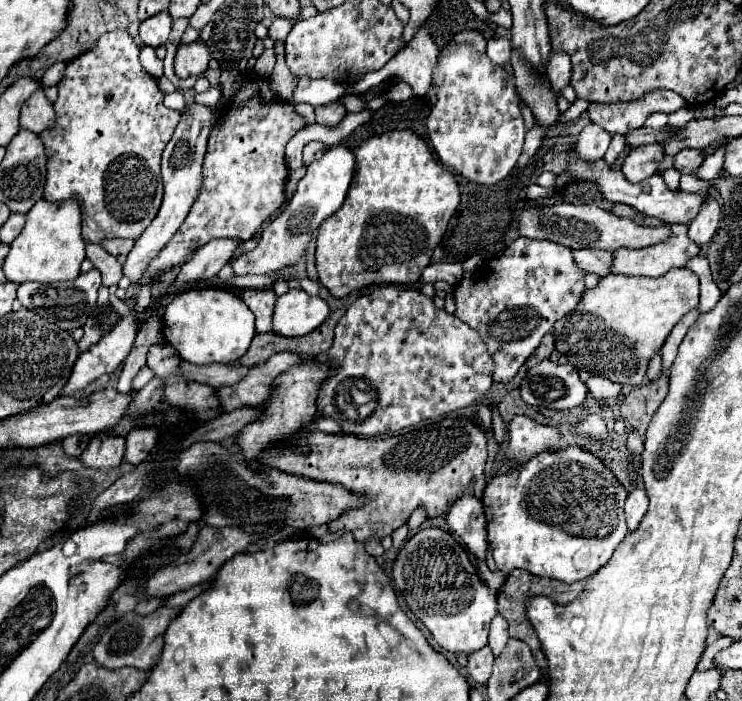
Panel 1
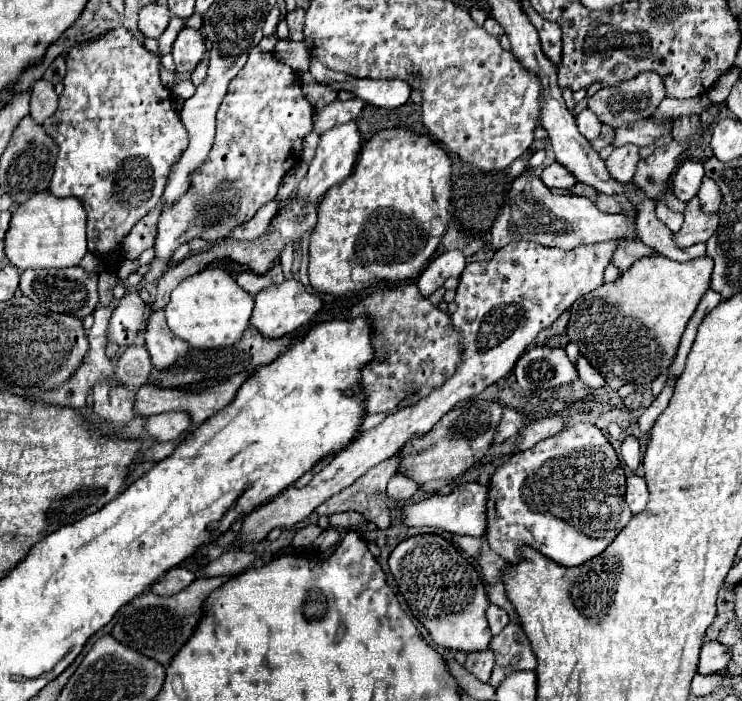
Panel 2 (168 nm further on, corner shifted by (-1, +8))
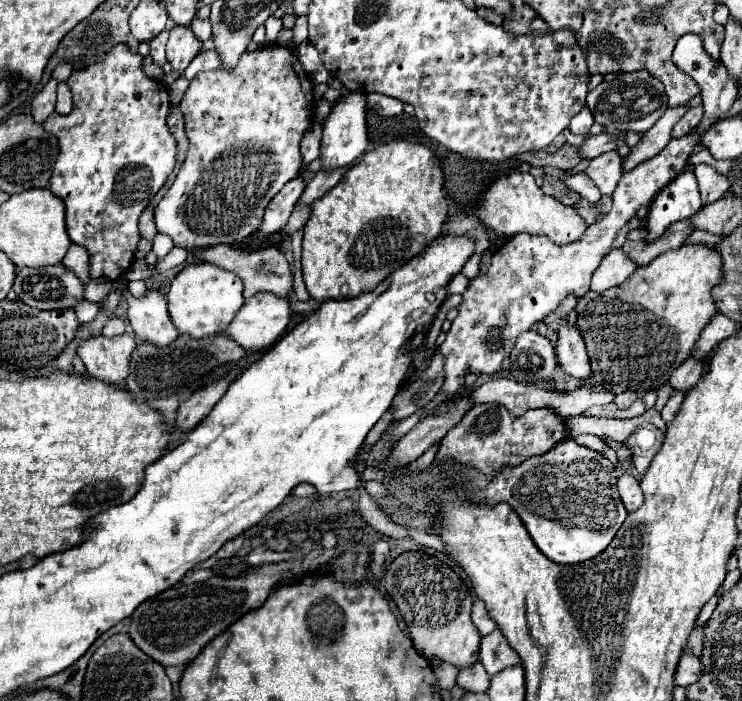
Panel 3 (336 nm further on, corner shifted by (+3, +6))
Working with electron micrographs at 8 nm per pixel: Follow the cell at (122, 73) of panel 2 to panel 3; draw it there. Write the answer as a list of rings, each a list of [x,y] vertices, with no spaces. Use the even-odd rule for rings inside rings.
[[[116,44],[104,54],[102,62],[74,70],[66,82],[74,100],[72,112],[54,112],[42,124],[46,132],[58,138],[60,146],[48,190],[66,204],[66,228],[70,240],[84,246],[90,254],[90,278],[118,280],[126,274],[140,240],[138,216],[154,194],[166,184],[176,164],[176,138],[166,126],[170,98],[164,84],[146,76],[142,60],[144,58],[130,50],[128,44]]]

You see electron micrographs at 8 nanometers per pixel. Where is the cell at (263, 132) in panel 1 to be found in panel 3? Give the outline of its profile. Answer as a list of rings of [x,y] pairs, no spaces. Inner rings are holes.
[[[266,46],[244,52],[234,72],[222,72],[218,68],[198,74],[190,82],[180,110],[186,120],[190,148],[174,184],[154,210],[156,230],[170,236],[174,246],[210,248],[218,244],[236,244],[258,228],[258,220],[262,220],[262,212],[272,196],[302,170],[300,140],[312,124],[312,82],[302,72],[302,64],[296,60],[294,52],[284,46]]]

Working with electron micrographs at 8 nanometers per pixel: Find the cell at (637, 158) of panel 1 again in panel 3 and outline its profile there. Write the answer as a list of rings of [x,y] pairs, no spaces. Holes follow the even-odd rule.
[[[606,152],[590,162],[586,174],[600,188],[602,194],[612,194],[622,178],[622,158],[618,152]]]

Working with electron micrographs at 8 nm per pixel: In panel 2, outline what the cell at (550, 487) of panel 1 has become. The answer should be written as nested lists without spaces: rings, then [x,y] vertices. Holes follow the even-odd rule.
[[[576,424],[530,450],[512,454],[490,480],[488,530],[490,548],[514,562],[520,546],[528,544],[562,566],[578,566],[602,554],[632,512],[624,500],[624,468],[594,424]]]

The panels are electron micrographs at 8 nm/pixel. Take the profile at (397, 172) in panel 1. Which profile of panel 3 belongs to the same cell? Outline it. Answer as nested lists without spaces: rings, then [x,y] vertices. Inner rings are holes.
[[[392,140],[392,142],[386,142],[386,144],[380,144],[376,146],[374,150],[366,152],[356,166],[348,168],[348,172],[344,174],[344,178],[330,190],[326,192],[322,198],[318,198],[312,206],[310,206],[310,218],[304,226],[304,242],[302,242],[302,272],[304,272],[304,284],[310,292],[310,296],[318,302],[324,302],[324,300],[336,300],[342,296],[340,288],[342,284],[348,284],[348,296],[354,298],[358,294],[362,294],[364,290],[370,290],[370,288],[376,288],[382,280],[386,280],[394,270],[406,266],[412,258],[416,258],[418,254],[422,254],[422,250],[426,250],[426,246],[430,246],[442,232],[442,224],[446,222],[448,218],[448,204],[446,204],[446,196],[444,196],[444,190],[442,190],[442,168],[440,168],[440,162],[438,158],[434,156],[434,152],[428,148],[428,146],[422,146],[422,144],[416,144],[416,142],[406,142],[406,140]]]

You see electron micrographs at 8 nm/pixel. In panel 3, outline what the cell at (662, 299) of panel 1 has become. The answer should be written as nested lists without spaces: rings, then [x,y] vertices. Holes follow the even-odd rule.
[[[683,245],[676,250],[661,254],[646,266],[640,266],[618,288],[610,288],[602,294],[588,292],[586,296],[578,298],[576,324],[586,344],[594,380],[614,394],[626,390],[642,394],[666,384],[672,372],[688,358],[700,330],[718,312],[710,296],[710,290],[714,284],[720,282],[720,276],[722,276],[722,262],[713,246]]]

